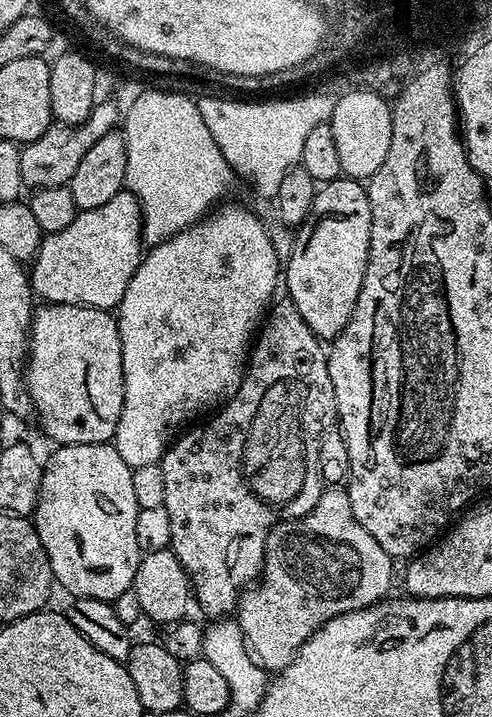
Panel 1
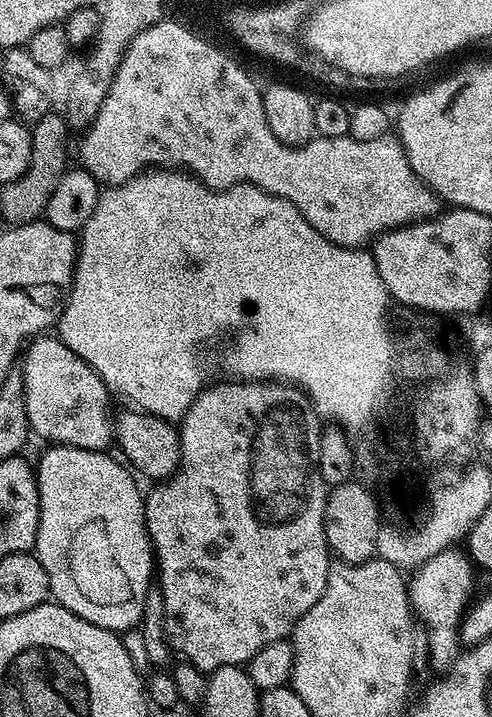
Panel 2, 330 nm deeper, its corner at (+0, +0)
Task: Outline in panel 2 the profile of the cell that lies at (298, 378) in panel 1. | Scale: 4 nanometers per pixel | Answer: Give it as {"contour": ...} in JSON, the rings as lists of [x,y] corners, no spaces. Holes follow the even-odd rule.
{"contour":[[[244,380],[236,382],[240,384],[216,384],[205,387],[200,392],[198,398],[190,406],[190,410],[179,423],[178,435],[180,437],[180,465],[176,468],[176,473],[169,476],[167,480],[161,480],[155,485],[156,488],[152,493],[147,493],[144,501],[144,521],[148,527],[148,539],[152,541],[154,549],[154,560],[158,565],[158,588],[160,584],[160,600],[164,603],[164,632],[168,635],[168,640],[181,652],[183,659],[187,663],[192,664],[200,672],[211,674],[214,670],[218,670],[222,666],[234,666],[235,664],[244,666],[249,660],[254,658],[254,654],[258,654],[258,650],[262,650],[262,646],[270,646],[270,642],[285,639],[295,628],[297,622],[304,617],[310,610],[310,606],[314,606],[314,602],[318,602],[318,598],[322,598],[322,594],[328,585],[328,569],[330,567],[330,553],[328,551],[328,543],[326,542],[326,534],[324,533],[324,511],[326,510],[326,502],[328,501],[328,493],[330,491],[327,484],[322,478],[322,470],[318,470],[318,446],[322,435],[322,420],[316,415],[316,405],[309,400],[306,393],[295,384],[285,384],[283,382],[273,382],[271,380]]]}

